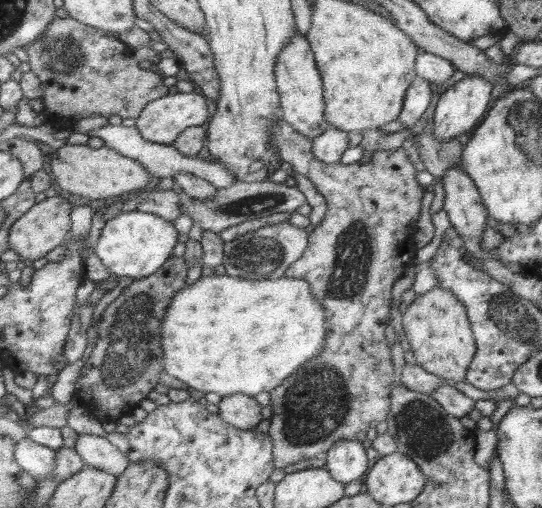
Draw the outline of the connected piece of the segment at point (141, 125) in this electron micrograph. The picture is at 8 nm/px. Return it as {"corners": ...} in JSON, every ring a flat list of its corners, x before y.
{"corners":[[200,91,196,93,177,92,148,103,141,115,135,119,135,126,148,140,172,145,187,128,202,126,208,122,208,118,210,118,210,108,208,108,206,97]]}

